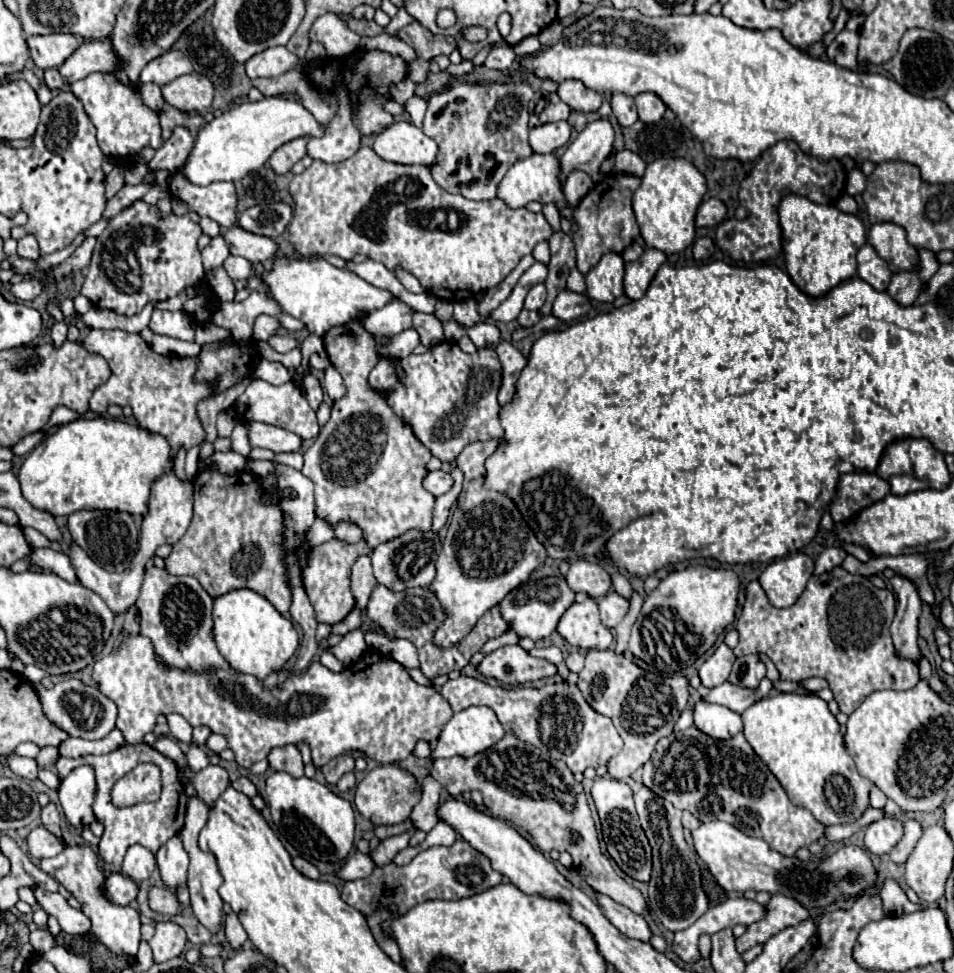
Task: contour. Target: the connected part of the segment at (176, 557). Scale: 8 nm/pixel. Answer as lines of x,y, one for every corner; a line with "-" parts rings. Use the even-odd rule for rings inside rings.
202,469
196,479
194,479
194,517
192,517
192,525
188,527
188,533
174,545
172,553
164,559
166,561
166,571
172,573
172,575
192,575
200,581
200,585
212,595
212,597
220,597
220,595
226,595
228,591
234,591
234,589
252,589
256,593
260,593
262,597
266,597
280,613
286,613
288,607
290,607
290,587
286,583
286,569
284,569
284,551
282,551
282,511
278,507
278,501
260,501
258,499
258,479
248,473
248,471
240,471
240,473
234,473
234,475
220,475
212,469

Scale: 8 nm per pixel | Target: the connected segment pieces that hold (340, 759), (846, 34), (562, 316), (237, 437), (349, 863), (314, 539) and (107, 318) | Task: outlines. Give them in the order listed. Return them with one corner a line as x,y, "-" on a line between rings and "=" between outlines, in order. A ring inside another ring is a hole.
338,755
322,767
322,773
328,783
336,783
348,771
354,771
354,757
350,755
=
840,31
836,39
826,47
826,55
840,67
858,67
858,31
=
560,291
552,307
552,315
556,315
560,321
566,323
584,317
588,311
590,311
590,299
574,291
=
240,421
240,423
234,427
230,439
232,439
232,449
234,449
236,453
240,453
240,455
246,457
246,455
252,451
250,441
248,441
248,425
246,425
246,423
=
352,853
338,869
336,877
344,879
344,881
352,881
352,879
364,879
368,877
368,873
372,873
376,865
372,863
370,855
362,855
362,853
=
318,517
318,519
314,521
310,533
306,535
306,545
312,547
312,545
324,543
324,541
328,541
328,539
332,539
332,537
334,537
332,525
330,525
326,519
320,519
320,517
=
148,303
146,309
136,315
136,317
120,317
112,311
106,311
106,309
96,309
92,307
88,313
84,313
81,316
82,323
86,327
92,327
92,329
122,329
122,331
142,331
144,325
148,323
148,317
152,313
156,303

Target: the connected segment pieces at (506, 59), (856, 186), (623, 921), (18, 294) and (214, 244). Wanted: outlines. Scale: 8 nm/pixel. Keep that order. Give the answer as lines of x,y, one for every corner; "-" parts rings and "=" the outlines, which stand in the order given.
492,47
488,57
486,57
486,67
488,69
498,69
498,71
506,71
516,63
516,53
512,47
=
854,167
848,171
848,177
846,177
846,193
848,195
856,195
856,193
862,193
864,191
864,185
866,185
866,177
864,173
=
598,895
598,903
600,903
604,915
610,919
610,923
612,923
620,933
624,933
624,935
630,937
630,939
638,939
638,941
642,941
642,943
650,943
652,931
650,931
650,927
648,927
648,923
646,923
644,917
632,913
628,907
612,901
612,899
606,897
606,895
=
34,279
34,281
20,281
20,283
12,285
10,291
20,301
32,301
32,299
36,299
40,295
42,283
38,279
=
222,235
212,237
212,241
202,249
204,269
208,271
208,269
214,269
214,267
220,267
226,261
228,255
230,255
230,251
228,251
228,245
226,245
224,237

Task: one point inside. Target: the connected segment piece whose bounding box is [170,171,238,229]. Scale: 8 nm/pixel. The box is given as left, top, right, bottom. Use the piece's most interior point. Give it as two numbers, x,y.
219,201

